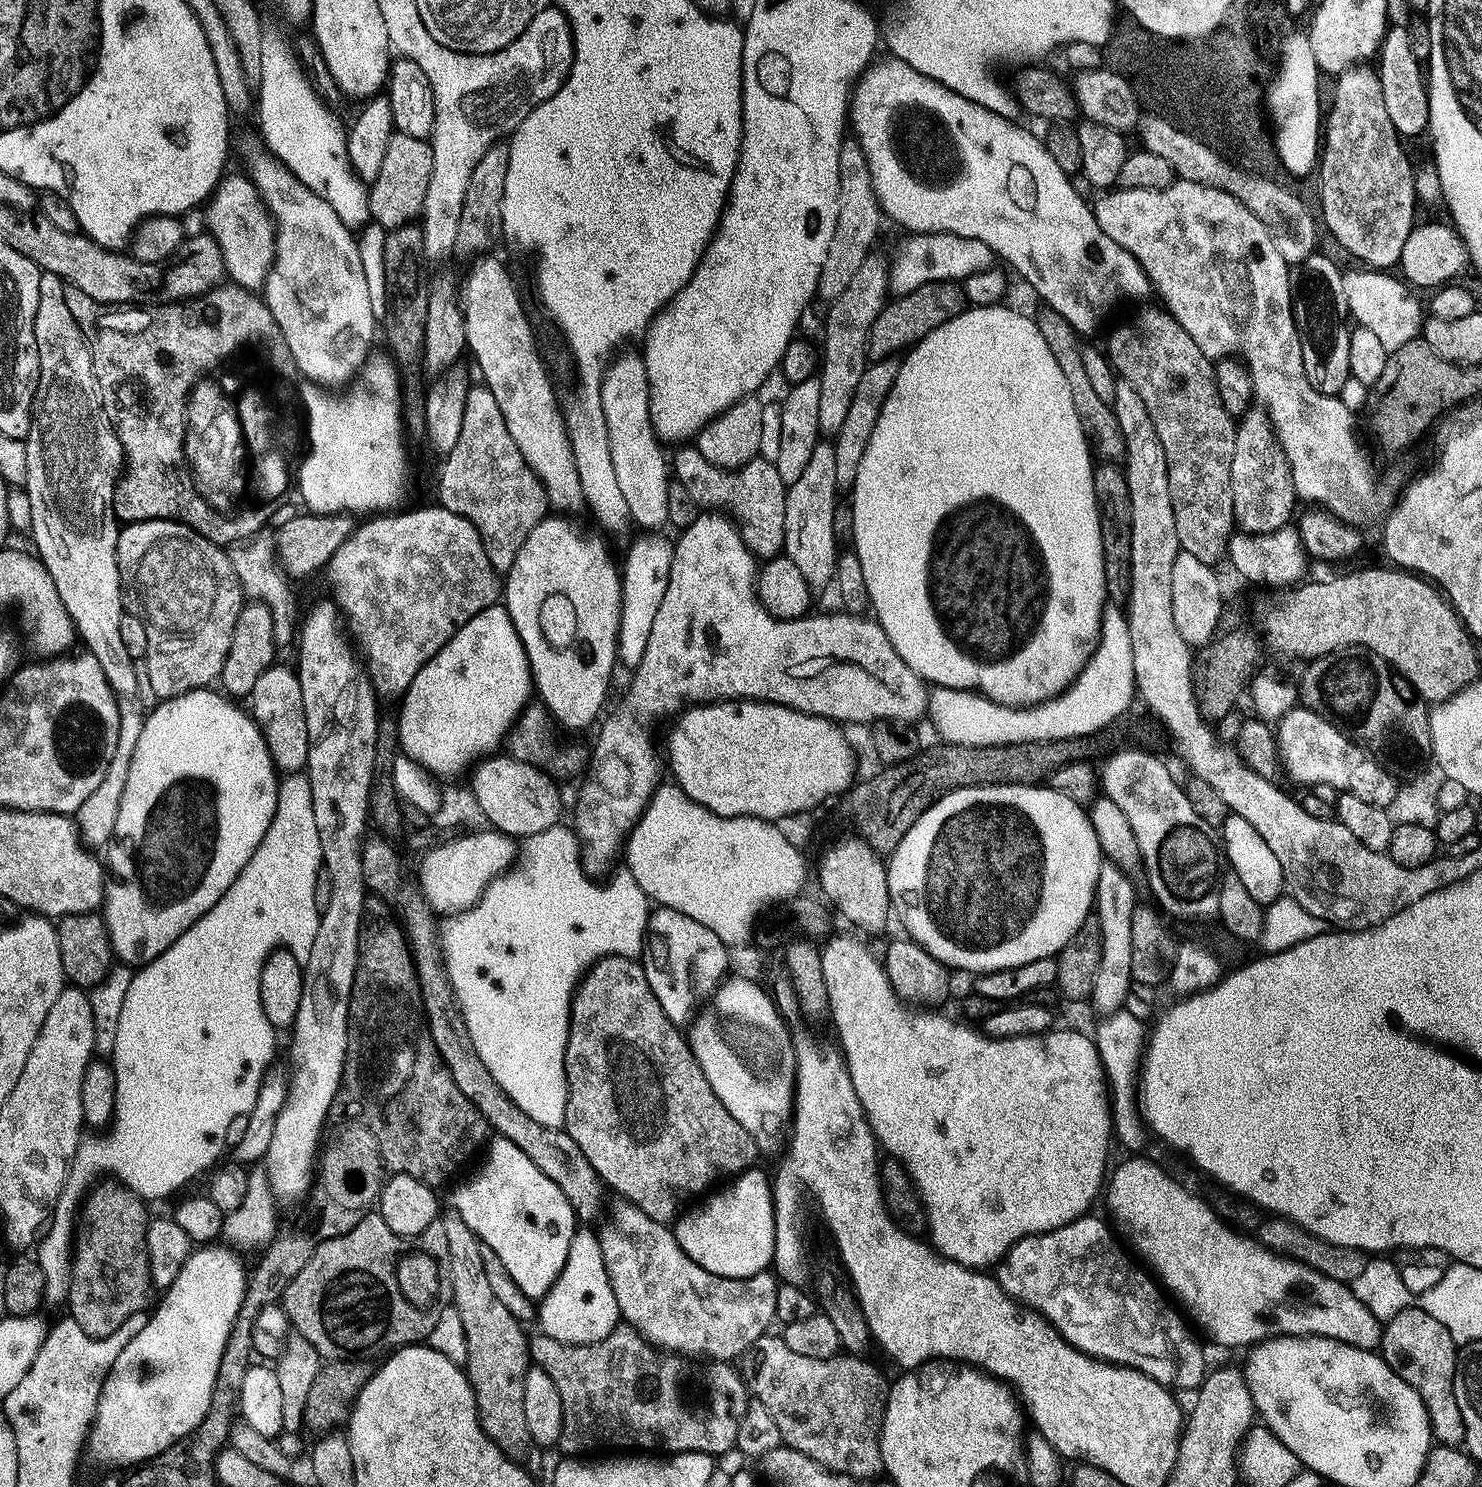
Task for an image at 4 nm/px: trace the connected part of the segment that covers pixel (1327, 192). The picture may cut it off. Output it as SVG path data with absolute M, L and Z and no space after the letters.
M1375 67L1348 68L1335 77L1336 89L1332 92L1332 109L1327 109L1326 123L1322 128L1322 151L1318 156L1320 172L1320 208L1324 211L1327 231L1365 265L1376 270L1388 270L1399 265L1402 246L1417 223L1416 174L1414 164L1404 153L1405 141L1394 130L1390 114L1386 111L1386 98L1382 98L1380 73Z

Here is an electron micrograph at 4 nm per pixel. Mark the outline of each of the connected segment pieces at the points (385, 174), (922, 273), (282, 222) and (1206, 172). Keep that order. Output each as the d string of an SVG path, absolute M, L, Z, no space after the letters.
M393 131L382 159L382 168L368 188L368 214L371 222L381 224L385 229L413 223L423 213L431 169L431 143L427 139Z
M925 232L912 234L890 260L888 273L889 289L896 296L905 296L908 292L918 290L918 286L926 286L935 280L962 282L970 274L985 272L993 267L994 253L986 242L978 242L978 238L962 238L949 232Z
M259 139L256 140L244 148L244 164L248 167L247 175L268 207L276 231L276 252L262 289L262 299L274 318L282 344L289 348L294 358L297 373L313 380L316 386L347 385L364 367L364 361L373 351L372 339L378 336L378 319L371 310L357 237L353 229L347 228L342 218L338 218L330 202L311 192Z
M1146 114L1140 119L1138 133L1143 142L1143 149L1158 154L1160 158L1170 162L1173 173L1182 180L1198 181L1200 184L1210 185L1228 192L1238 198L1243 205L1267 227L1271 242L1278 249L1284 261L1290 266L1304 261L1306 257L1315 253L1318 246L1318 231L1311 214L1303 202L1288 189L1264 177L1258 172L1247 171L1235 166L1217 150L1201 139L1181 130L1173 121L1156 116L1160 114Z

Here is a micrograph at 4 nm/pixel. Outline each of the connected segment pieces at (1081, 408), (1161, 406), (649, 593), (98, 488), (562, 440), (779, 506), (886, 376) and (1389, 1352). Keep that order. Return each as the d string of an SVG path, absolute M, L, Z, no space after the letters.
M1047 306L1041 309L1041 312L1035 313L1034 316L1036 325L1042 338L1046 338L1046 346L1050 346L1050 354L1054 354L1062 374L1066 374L1066 386L1070 386L1070 398L1074 398L1074 410L1078 414L1084 435L1088 437L1097 457L1105 461L1119 461L1125 455L1122 430L1119 429L1111 404L1098 398L1097 392L1090 386L1089 377L1085 371L1086 356L1080 353L1081 337L1070 326L1070 322L1062 318L1062 314L1058 314L1053 308Z
M1158 306L1114 329L1108 336L1106 355L1115 375L1130 382L1142 398L1165 451L1181 549L1194 554L1198 562L1219 565L1219 560L1228 555L1228 538L1233 535L1236 518L1230 462L1234 462L1237 421L1218 398L1213 361L1198 350L1198 342L1179 322Z
M644 534L641 540L636 540L632 544L632 549L628 552L624 564L622 560L622 607L620 610L620 629L618 630L618 638L616 639L616 654L621 665L625 664L628 670L634 670L638 666L638 662L642 662L642 654L646 654L646 641L650 639L650 630L656 625L654 618L657 617L658 608L662 603L662 594L666 592L666 582L668 580L668 572L671 570L672 551L670 544L663 540L660 534Z
M41 272L38 282L38 310L33 322L41 370L36 397L32 402L29 432L24 440L26 482L23 487L28 491L32 509L30 536L36 543L35 555L46 566L50 578L54 578L58 598L62 598L62 606L66 606L72 623L76 626L77 637L82 644L84 640L83 647L94 658L98 658L98 666L102 666L102 674L106 674L110 690L118 702L118 746L114 750L114 758L110 758L110 766L106 766L106 774L102 782L98 782L98 790L93 790L90 798L86 798L86 802L82 802L82 806L78 806L74 813L74 823L81 841L89 849L97 850L100 847L103 849L115 837L118 806L122 806L122 790L126 790L126 778L130 778L130 762L134 758L134 746L138 746L138 734L142 734L146 707L144 708L139 696L142 676L139 671L136 673L136 664L128 653L128 644L124 641L123 630L120 629L120 615L125 615L126 609L122 603L118 566L113 562L120 528L116 511L112 508L112 499L116 493L116 481L120 479L125 467L124 451L112 423L108 421L108 415L100 405L96 375L92 369L92 352L88 349L88 342L78 322L74 322L74 314L70 314L66 307L64 286L65 283L59 276Z
M484 254L473 259L464 276L464 285L458 288L458 299L464 314L464 342L467 351L472 351L476 364L480 367L483 387L494 394L494 402L498 402L498 410L502 410L502 418L506 422L506 430L510 430L510 438L514 438L514 446L518 446L518 454L526 458L530 470L542 482L544 492L548 495L548 503L557 513L576 514L579 508L585 507L582 482L578 482L578 470L574 466L572 444L568 440L568 430L564 426L564 412L556 402L556 392L552 382L540 361L540 352L536 349L536 338L532 334L532 326L524 314L524 306L516 294L516 286L508 268L496 257L496 254Z
M680 446L670 456L670 468L675 479L686 488L698 506L725 504L727 515L741 534L742 542L756 558L781 555L786 530L786 494L788 489L771 459L757 458L741 468L715 468L694 446Z
M887 356L884 360L872 360L862 374L858 386L854 389L854 399L846 413L842 426L834 433L834 474L836 483L841 489L851 489L856 482L858 465L862 463L862 454L866 454L866 445L870 443L870 434L874 434L874 425L882 406L898 378L900 360L896 356Z
M1419 1306L1403 1308L1394 1318L1390 1318L1383 1325L1380 1337L1379 1355L1389 1364L1404 1383L1414 1389L1418 1394L1423 1411L1428 1417L1432 1427L1432 1435L1441 1444L1449 1446L1463 1445L1464 1423L1462 1422L1462 1410L1458 1410L1458 1398L1454 1398L1454 1370L1456 1369L1457 1341L1453 1340L1450 1330L1437 1316L1430 1315L1426 1309Z

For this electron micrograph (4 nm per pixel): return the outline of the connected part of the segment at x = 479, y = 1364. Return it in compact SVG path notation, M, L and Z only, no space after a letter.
M448 1210L443 1213L442 1224L444 1220L444 1244L448 1247L448 1268L446 1264L446 1276L452 1279L452 1300L454 1303L454 1310L460 1315L460 1321L462 1322L462 1330L464 1331L464 1337L466 1338L466 1346L468 1347L468 1354L466 1357L466 1375L468 1377L469 1384L472 1385L472 1391L476 1394L476 1409L480 1411L480 1424L484 1427L484 1432L489 1436L492 1441L498 1445L500 1449L504 1451L509 1457L516 1458L519 1457L519 1452L523 1450L524 1447L529 1447L530 1437L528 1434L528 1427L526 1426L526 1406L524 1405L524 1379L528 1373L530 1367L530 1340L526 1335L524 1337L524 1332L520 1329L520 1324L516 1321L516 1316L507 1308L506 1305L500 1301L500 1296L496 1293L496 1288L492 1285L492 1280L488 1277L488 1268L484 1265L484 1256L486 1257L485 1249L480 1243L480 1239L475 1236L470 1230L458 1213L454 1210Z

